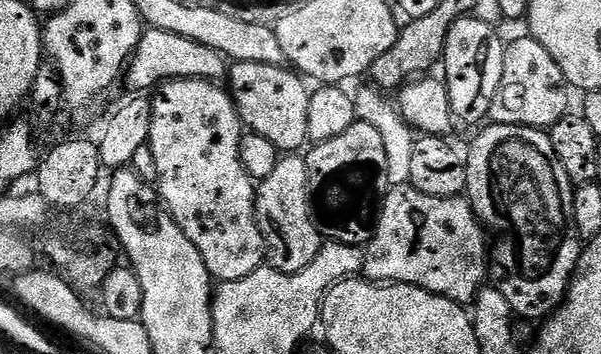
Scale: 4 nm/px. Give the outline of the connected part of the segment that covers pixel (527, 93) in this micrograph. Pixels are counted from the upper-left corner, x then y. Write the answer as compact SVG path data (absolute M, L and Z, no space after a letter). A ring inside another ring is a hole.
M524 35L504 48L501 87L497 87L497 95L493 95L489 117L497 125L533 127L547 131L562 117L568 116L571 96L572 90L553 55L549 55L549 51L545 51L545 47L541 47L541 43L534 37Z

